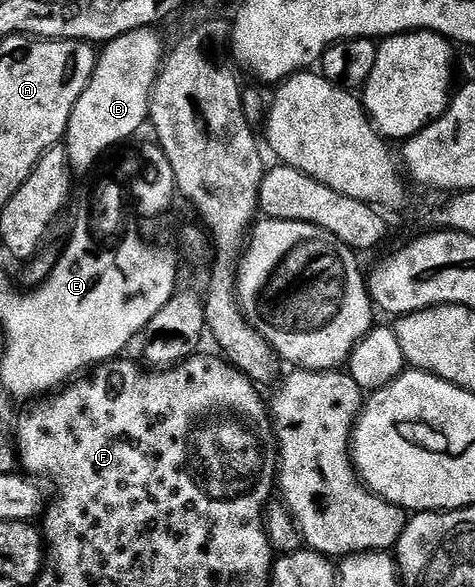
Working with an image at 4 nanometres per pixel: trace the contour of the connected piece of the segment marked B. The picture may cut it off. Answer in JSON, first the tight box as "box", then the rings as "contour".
{"box":[63,28,163,174],"contour":[[[152,28],[136,29],[127,35],[119,35],[114,41],[108,42],[100,50],[97,66],[79,99],[75,103],[75,111],[71,111],[69,126],[63,138],[63,148],[69,157],[69,166],[74,174],[85,173],[108,149],[116,147],[120,141],[128,137],[136,138],[141,128],[146,128],[149,121],[149,100],[153,94],[153,85],[157,82],[157,74],[163,60],[161,41]]]}

